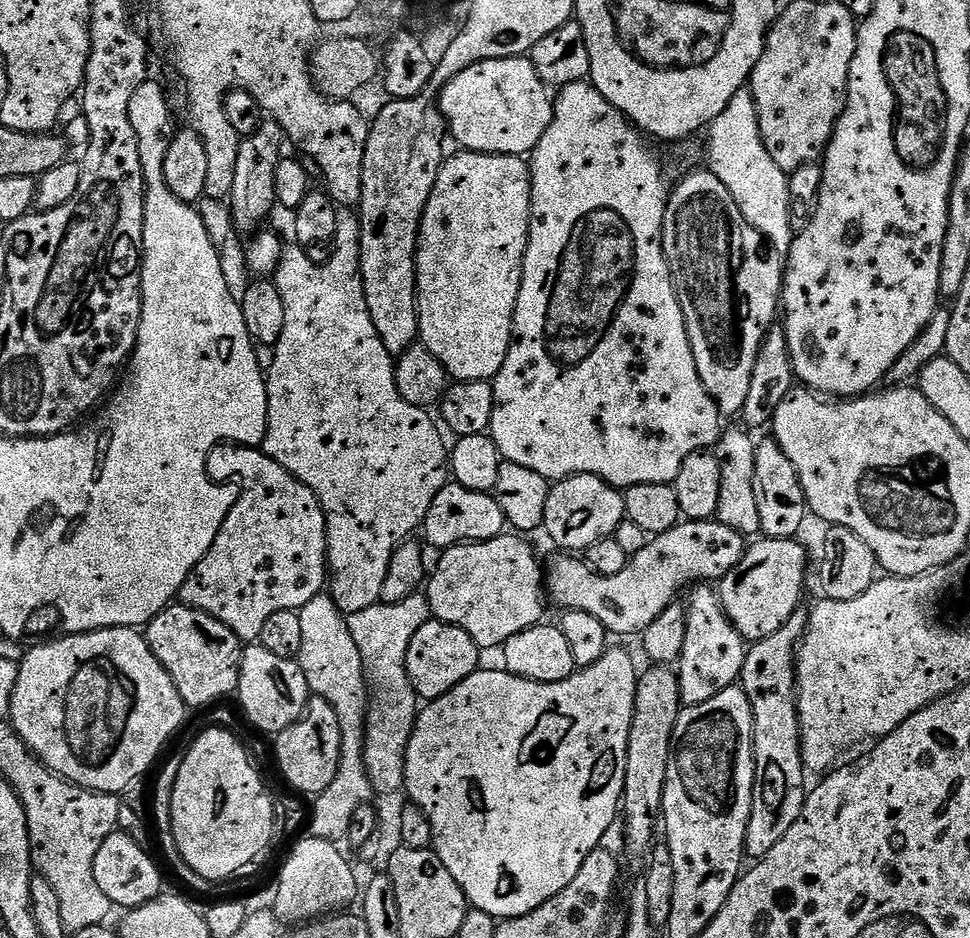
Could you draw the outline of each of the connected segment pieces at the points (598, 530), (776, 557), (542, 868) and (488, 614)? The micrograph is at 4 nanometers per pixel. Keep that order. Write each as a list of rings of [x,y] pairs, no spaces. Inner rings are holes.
[[[590,474],[567,476],[549,487],[543,531],[548,532],[549,538],[560,550],[580,554],[594,546],[594,542],[615,537],[618,526],[625,518],[621,489],[613,488],[602,478]]]
[[[796,538],[790,540],[757,539],[747,545],[742,562],[738,562],[738,566],[730,570],[730,574],[726,574],[718,581],[720,601],[724,612],[728,615],[728,621],[735,626],[738,634],[744,636],[745,641],[755,642],[762,638],[770,638],[770,634],[782,630],[782,626],[790,622],[795,612],[801,611],[800,599],[804,596],[804,583],[808,580],[808,552],[799,544],[800,542]]]
[[[612,646],[612,647],[609,647],[609,649],[608,649],[608,651],[606,651],[606,652],[604,652],[604,653],[603,653],[603,654],[602,654],[602,658],[598,658],[598,662],[597,662],[597,663],[596,663],[596,664],[595,664],[595,665],[594,665],[594,666],[590,666],[590,667],[589,667],[589,668],[582,668],[582,669],[579,669],[579,670],[578,670],[578,671],[577,671],[577,672],[576,672],[576,673],[574,673],[574,675],[573,675],[573,676],[571,676],[571,677],[570,677],[570,678],[566,678],[566,679],[565,679],[565,680],[563,680],[563,681],[562,681],[562,682],[554,682],[554,683],[553,683],[553,684],[543,684],[543,683],[542,683],[542,682],[534,682],[534,681],[533,681],[533,680],[527,680],[527,679],[526,679],[526,678],[518,678],[518,677],[517,677],[517,676],[515,676],[515,674],[514,674],[514,673],[513,673],[513,672],[510,672],[510,671],[507,671],[507,670],[499,670],[499,671],[500,671],[500,672],[484,672],[484,671],[485,671],[485,670],[478,670],[478,671],[477,671],[477,672],[475,672],[475,673],[474,673],[474,674],[470,674],[470,678],[466,678],[466,679],[465,679],[465,680],[463,680],[463,682],[462,682],[462,683],[460,683],[460,684],[459,684],[459,685],[458,685],[458,686],[454,686],[454,690],[450,690],[450,691],[449,691],[449,692],[447,692],[447,693],[446,693],[446,694],[442,694],[442,695],[441,695],[441,696],[440,696],[440,697],[439,697],[439,698],[437,698],[437,700],[430,700],[430,701],[427,701],[427,703],[425,703],[425,704],[424,704],[424,705],[423,705],[423,707],[421,707],[421,708],[420,708],[420,709],[419,709],[419,712],[418,712],[418,715],[417,715],[417,717],[416,717],[416,724],[415,724],[415,725],[414,725],[414,726],[413,726],[413,732],[412,732],[412,733],[411,733],[411,734],[410,734],[410,738],[409,738],[409,744],[408,744],[408,749],[406,749],[406,750],[405,750],[405,778],[404,778],[404,786],[403,786],[403,791],[404,791],[404,792],[405,792],[405,793],[406,793],[406,796],[407,796],[407,799],[408,799],[408,800],[409,800],[409,801],[411,801],[411,803],[414,803],[414,804],[416,804],[416,805],[417,805],[417,806],[418,806],[418,807],[419,807],[419,808],[420,808],[420,809],[421,809],[421,810],[422,810],[422,814],[426,814],[426,818],[430,818],[430,826],[431,826],[431,827],[432,827],[432,848],[433,848],[433,849],[434,849],[434,850],[435,850],[435,851],[436,851],[436,853],[437,853],[437,854],[438,854],[438,858],[442,858],[442,866],[446,866],[446,870],[450,870],[450,874],[454,874],[454,882],[458,882],[458,886],[462,886],[462,890],[463,890],[463,891],[464,891],[464,893],[465,893],[465,894],[466,894],[466,898],[467,898],[467,899],[468,899],[468,902],[469,902],[469,905],[471,905],[471,907],[472,907],[472,908],[477,908],[477,909],[478,909],[478,910],[482,910],[482,911],[483,911],[483,912],[485,912],[485,913],[486,913],[486,914],[490,914],[490,915],[491,915],[491,916],[494,916],[494,917],[496,917],[496,919],[497,919],[497,921],[500,921],[500,922],[503,922],[503,921],[506,921],[506,920],[513,920],[513,919],[514,919],[514,918],[518,918],[518,917],[519,917],[519,916],[521,916],[521,915],[522,915],[522,914],[530,914],[530,910],[538,910],[538,906],[542,906],[542,902],[550,902],[550,898],[554,898],[554,894],[562,894],[562,890],[566,890],[566,886],[570,886],[570,882],[574,882],[574,877],[575,877],[575,876],[576,876],[576,875],[578,875],[578,870],[582,870],[582,862],[586,862],[586,858],[587,858],[587,857],[588,857],[588,856],[589,856],[589,855],[590,855],[590,853],[591,853],[591,852],[593,852],[593,851],[594,851],[594,849],[595,849],[595,848],[599,848],[599,847],[601,847],[601,845],[603,845],[603,844],[604,844],[604,843],[605,843],[605,841],[604,841],[604,835],[606,835],[606,834],[607,834],[607,832],[608,832],[608,831],[610,831],[610,830],[611,830],[611,828],[612,828],[612,823],[614,823],[614,822],[615,822],[615,820],[616,820],[616,816],[617,816],[617,820],[618,820],[618,813],[619,813],[619,812],[620,812],[620,811],[621,811],[621,808],[622,808],[622,801],[623,801],[623,799],[624,799],[624,783],[625,783],[625,782],[626,782],[626,750],[627,750],[627,749],[628,749],[628,739],[629,739],[629,738],[630,738],[630,726],[631,726],[631,725],[632,725],[632,719],[633,719],[633,718],[634,718],[634,702],[635,702],[635,701],[636,701],[636,682],[637,682],[637,679],[638,679],[638,667],[637,667],[637,668],[636,668],[636,664],[635,664],[635,662],[634,662],[634,661],[632,661],[632,656],[631,656],[631,654],[630,654],[630,653],[628,653],[628,652],[623,652],[623,650],[622,650],[622,649],[620,649],[620,648],[616,648],[616,646]]]
[[[501,534],[477,544],[443,549],[438,568],[426,580],[431,615],[466,630],[482,650],[499,649],[514,634],[541,623],[545,619],[546,572],[524,540],[520,534]]]

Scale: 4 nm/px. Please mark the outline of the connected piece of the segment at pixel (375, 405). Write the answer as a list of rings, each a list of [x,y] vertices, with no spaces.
[[[345,207],[339,209],[336,239],[331,246],[331,255],[327,261],[316,264],[307,257],[297,243],[289,243],[274,273],[274,283],[278,294],[282,294],[282,306],[286,306],[286,326],[282,326],[282,338],[278,338],[274,346],[273,352],[276,353],[272,356],[272,365],[267,365],[266,368],[268,421],[262,450],[267,456],[274,458],[278,466],[294,474],[294,478],[298,478],[303,484],[310,486],[310,490],[314,490],[326,517],[330,595],[338,610],[344,613],[345,617],[350,617],[360,610],[381,603],[382,584],[386,581],[386,574],[390,570],[390,562],[394,558],[396,549],[413,535],[411,532],[415,528],[417,531],[423,525],[430,510],[430,502],[434,502],[436,495],[450,482],[450,448],[447,443],[444,445],[444,440],[440,437],[441,429],[437,421],[435,419],[432,421],[425,409],[406,402],[406,398],[398,394],[394,357],[383,345],[375,330],[374,322],[371,321],[370,310],[367,309],[363,274],[360,273],[360,218],[353,209]]]

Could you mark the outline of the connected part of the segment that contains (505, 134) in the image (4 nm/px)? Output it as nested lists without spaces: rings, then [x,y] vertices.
[[[511,56],[501,60],[478,62],[462,74],[450,78],[450,82],[438,94],[438,107],[444,115],[447,131],[460,143],[461,149],[469,152],[489,152],[499,156],[527,157],[538,146],[542,134],[552,121],[553,97],[548,96],[549,89],[542,78],[538,78],[538,70],[534,70],[531,59],[523,56]]]

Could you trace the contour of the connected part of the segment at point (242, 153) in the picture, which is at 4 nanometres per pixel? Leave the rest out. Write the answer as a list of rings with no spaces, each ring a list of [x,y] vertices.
[[[271,118],[265,119],[254,134],[241,139],[238,162],[234,166],[234,186],[230,197],[232,220],[236,223],[238,231],[248,232],[247,234],[255,233],[263,225],[260,223],[271,214],[272,208],[277,207],[276,167],[280,165],[282,159],[280,143],[283,145],[285,140],[283,126]]]

